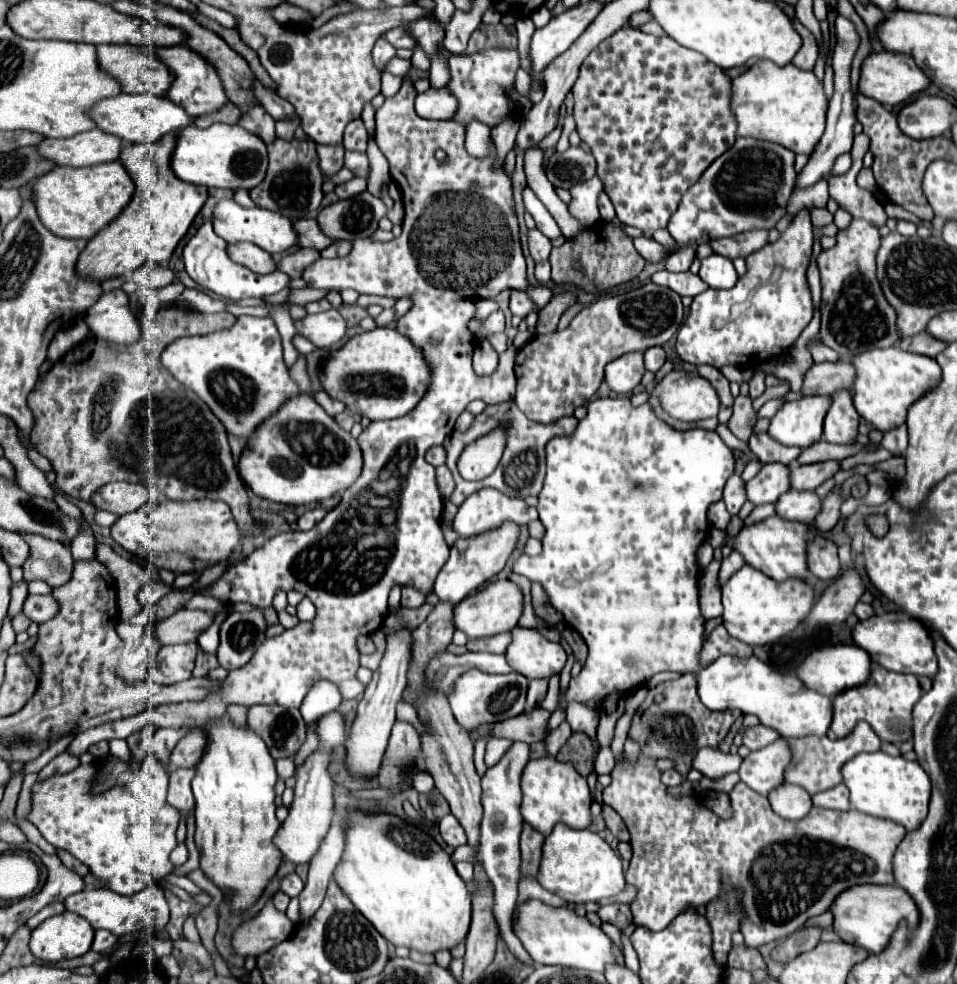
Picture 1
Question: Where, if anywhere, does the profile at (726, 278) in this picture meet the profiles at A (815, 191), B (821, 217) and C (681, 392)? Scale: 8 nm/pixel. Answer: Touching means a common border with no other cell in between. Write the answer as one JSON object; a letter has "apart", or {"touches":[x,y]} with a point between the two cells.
{"A":"apart","B":"apart","C":"apart"}

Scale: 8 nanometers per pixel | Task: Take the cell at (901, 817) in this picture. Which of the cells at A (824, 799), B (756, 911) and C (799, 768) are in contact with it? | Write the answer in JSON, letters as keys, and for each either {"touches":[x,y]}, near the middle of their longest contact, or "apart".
{"A":{"touches":[849,793]},"B":{"touches":[881,818]},"C":{"touches":[852,758]}}

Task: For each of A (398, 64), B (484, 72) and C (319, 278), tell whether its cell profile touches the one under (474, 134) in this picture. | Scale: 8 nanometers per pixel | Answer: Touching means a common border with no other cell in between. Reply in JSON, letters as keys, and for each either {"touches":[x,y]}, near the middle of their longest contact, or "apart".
{"A":"apart","B":{"touches":[478,121]},"C":{"touches":[469,152]}}

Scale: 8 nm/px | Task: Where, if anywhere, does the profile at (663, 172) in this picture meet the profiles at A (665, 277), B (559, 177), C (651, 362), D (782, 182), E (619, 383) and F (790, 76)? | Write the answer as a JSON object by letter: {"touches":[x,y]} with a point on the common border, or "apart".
{"A":"apart","B":{"touches":[595,161]},"C":"apart","D":{"touches":[698,179]},"E":"apart","F":{"touches":[730,108]}}

